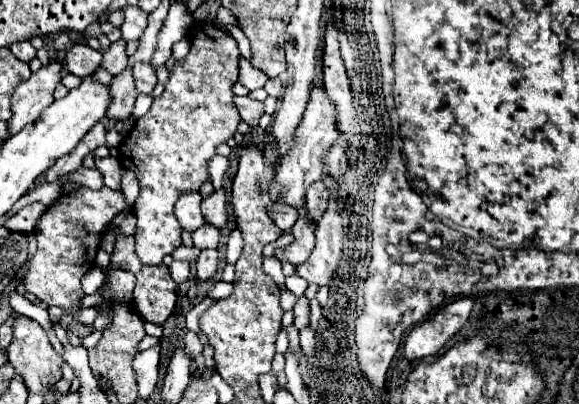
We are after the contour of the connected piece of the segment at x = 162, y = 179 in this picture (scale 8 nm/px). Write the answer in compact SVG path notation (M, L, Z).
M200 23L198 27L192 27L190 43L192 49L188 57L174 65L164 93L152 103L150 111L134 123L132 131L124 137L124 143L120 145L120 163L126 169L132 169L140 181L140 195L132 207L132 213L136 215L136 255L146 265L162 263L164 255L172 253L176 247L182 245L182 229L176 227L174 203L180 195L200 191L200 187L210 181L208 161L216 157L218 145L234 137L240 123L240 113L234 105L236 95L232 93L232 87L238 81L238 69L242 59L236 39L228 35L218 23Z

